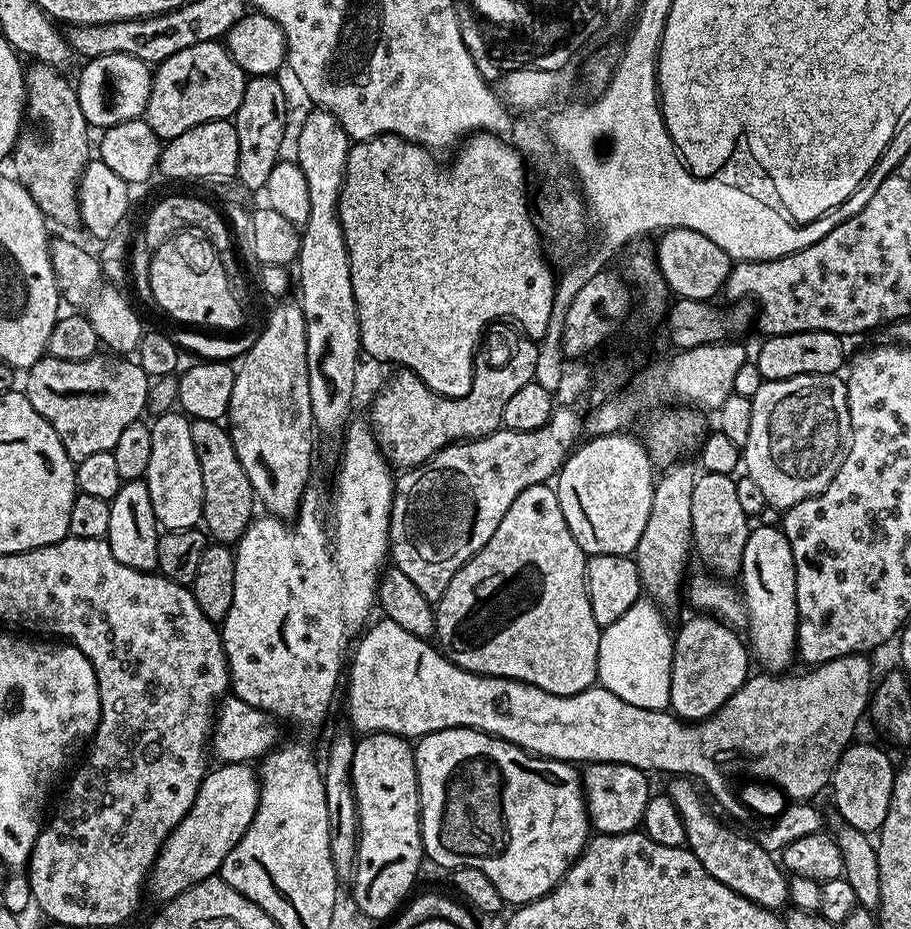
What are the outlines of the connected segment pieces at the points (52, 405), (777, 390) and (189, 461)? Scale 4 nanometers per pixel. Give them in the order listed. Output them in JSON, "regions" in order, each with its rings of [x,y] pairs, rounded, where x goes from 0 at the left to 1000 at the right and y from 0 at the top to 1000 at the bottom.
{"regions":[[[[106,381],[90,390],[72,390],[68,385],[48,382],[37,394],[30,397],[24,421],[30,426],[33,437],[59,459],[72,489],[80,496],[87,497],[99,489],[121,487],[130,476],[134,463],[159,447],[162,438],[165,406],[158,402],[156,394],[148,386],[128,381]]],[[[876,403],[872,407],[862,409],[841,409],[836,416],[832,416],[832,424],[824,426],[825,445],[823,446],[823,471],[814,480],[814,504],[823,515],[828,515],[828,520],[836,526],[836,532],[841,532],[841,540],[844,545],[857,549],[870,547],[876,540],[888,538],[891,534],[897,534],[920,510],[924,497],[929,497],[929,489],[933,484],[935,475],[935,460],[933,459],[933,441],[931,440],[931,414],[928,406],[922,403]]],[[[188,441],[170,449],[165,460],[165,502],[160,520],[171,563],[184,571],[214,568],[221,563],[224,546],[222,506],[217,502],[217,489],[213,489],[213,471],[209,471],[211,452],[201,442]]]]}

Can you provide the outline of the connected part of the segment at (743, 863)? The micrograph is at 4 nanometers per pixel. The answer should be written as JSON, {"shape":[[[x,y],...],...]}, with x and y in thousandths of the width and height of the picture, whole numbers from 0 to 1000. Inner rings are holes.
{"shape":[[[746,833],[734,840],[738,841],[731,848],[731,855],[735,863],[740,863],[749,881],[753,911],[760,916],[762,924],[771,928],[773,935],[785,947],[793,949],[793,954],[806,958],[806,962],[819,967],[832,977],[856,980],[859,973],[864,974],[866,944],[854,929],[853,922],[842,917],[831,903],[823,904],[793,887],[777,871],[778,862],[768,858],[769,849],[754,834]]]}

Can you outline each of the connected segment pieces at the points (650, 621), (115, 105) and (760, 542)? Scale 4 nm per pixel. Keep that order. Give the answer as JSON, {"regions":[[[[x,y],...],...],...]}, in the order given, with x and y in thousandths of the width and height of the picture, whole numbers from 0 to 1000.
{"regions":[[[[711,644],[698,650],[659,681],[656,695],[658,735],[670,747],[678,747],[683,756],[703,760],[709,764],[729,764],[735,759],[735,730],[738,729],[739,677],[733,677],[730,660]]],[[[112,58],[102,60],[88,78],[88,83],[82,83],[81,89],[86,101],[86,114],[90,114],[90,123],[94,131],[102,139],[113,140],[121,136],[130,136],[130,131],[143,131],[157,126],[160,114],[165,110],[167,96],[168,74],[158,65],[147,62],[143,58]]],[[[831,563],[819,579],[819,592],[812,610],[814,640],[821,651],[820,679],[825,679],[824,696],[834,705],[843,721],[865,721],[875,709],[874,679],[876,678],[876,639],[874,610],[867,583],[859,567],[836,566]]]]}

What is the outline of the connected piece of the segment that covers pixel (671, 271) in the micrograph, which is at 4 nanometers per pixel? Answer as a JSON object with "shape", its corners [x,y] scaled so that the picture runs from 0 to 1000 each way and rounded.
{"shape":[[[734,245],[726,249],[722,257],[724,259],[718,263],[720,285],[739,320],[777,325],[783,322],[780,319],[791,318],[806,281],[799,277],[797,269],[793,269],[793,265],[788,265],[788,260],[779,260],[775,252],[766,252],[766,248],[756,245]]]}

